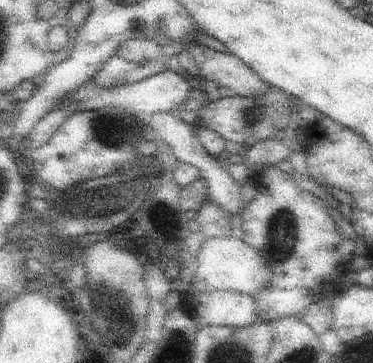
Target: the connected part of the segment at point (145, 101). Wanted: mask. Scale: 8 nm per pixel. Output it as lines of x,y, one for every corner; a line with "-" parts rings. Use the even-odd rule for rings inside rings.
166,70
164,73
157,73
139,83
117,86
114,89
101,89
95,86
93,81
86,82
75,94
66,98
59,106
63,107
71,103
79,103
87,110
96,111
98,108
121,107
131,113
147,120
149,116
156,112
165,112
173,109
180,109
187,100
190,90
195,83
188,81
178,73

